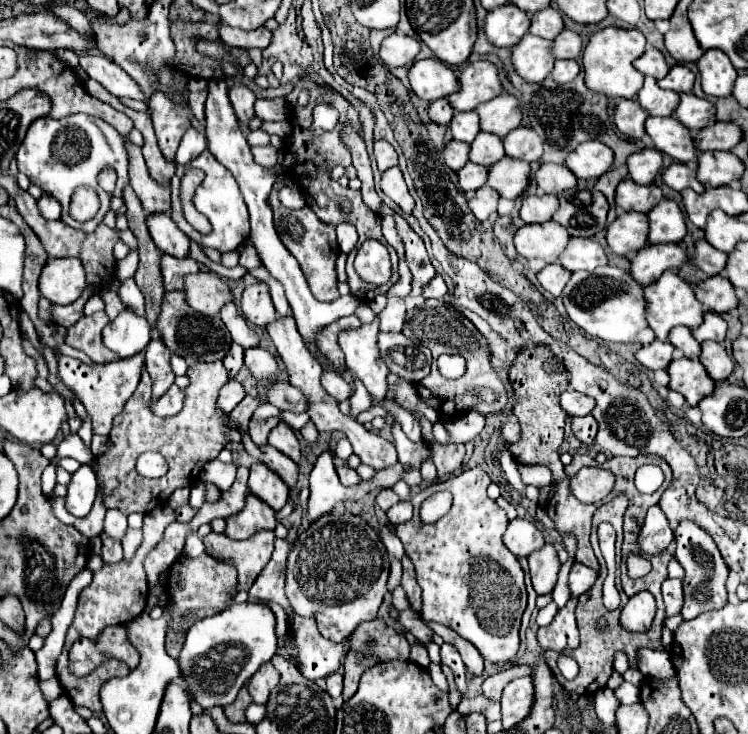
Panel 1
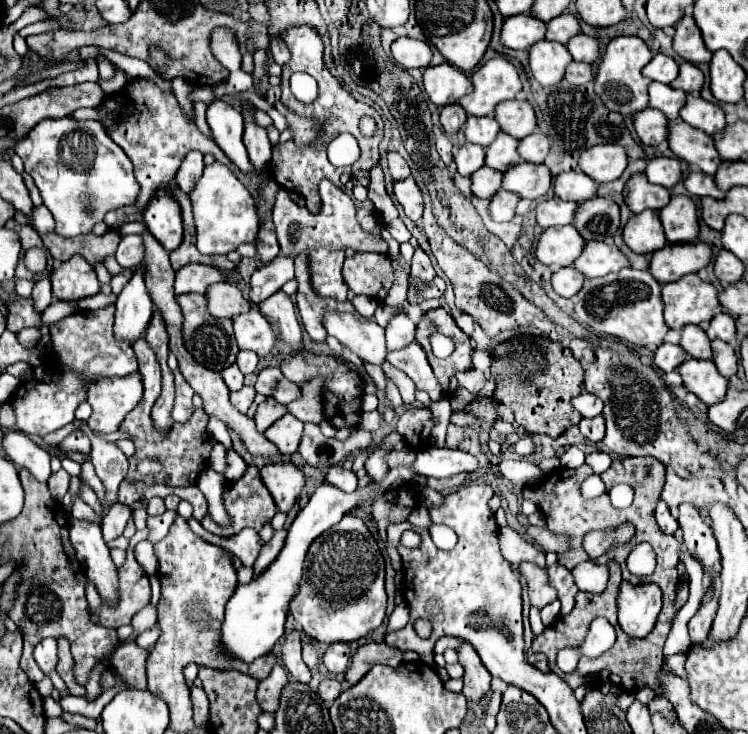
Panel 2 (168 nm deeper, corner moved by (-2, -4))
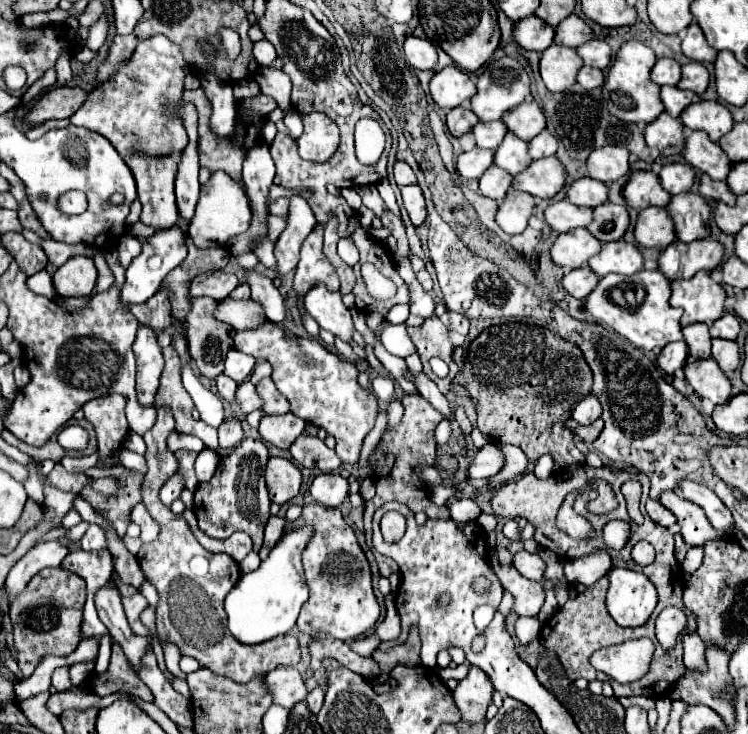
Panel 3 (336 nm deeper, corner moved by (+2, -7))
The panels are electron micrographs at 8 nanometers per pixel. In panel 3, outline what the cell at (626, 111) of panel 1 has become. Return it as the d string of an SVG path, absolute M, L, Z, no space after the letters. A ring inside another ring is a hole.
M661 113L645 127L645 141L649 147L657 147L665 157L681 153L685 143L683 123L679 119L669 117L667 113Z

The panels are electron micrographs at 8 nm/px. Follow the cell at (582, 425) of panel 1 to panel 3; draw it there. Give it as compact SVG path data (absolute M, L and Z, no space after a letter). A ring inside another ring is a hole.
M570 418L565 423L565 427L573 431L579 439L583 439L585 443L593 443L597 437L599 437L599 433L601 433L601 429L603 429L603 419L597 419L597 421L593 421L591 425L587 425L587 427L581 427L575 420Z

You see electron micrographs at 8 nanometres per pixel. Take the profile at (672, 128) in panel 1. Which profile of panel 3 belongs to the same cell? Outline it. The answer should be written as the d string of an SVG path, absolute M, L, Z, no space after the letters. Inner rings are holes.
M693 131L685 137L685 149L681 155L691 167L709 175L713 181L725 181L731 169L731 161L719 143L711 141L703 131Z

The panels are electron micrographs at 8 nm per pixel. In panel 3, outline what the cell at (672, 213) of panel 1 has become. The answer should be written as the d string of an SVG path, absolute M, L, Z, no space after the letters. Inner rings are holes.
M679 193L673 195L665 207L673 219L675 235L683 243L709 237L709 217L711 207L697 193Z

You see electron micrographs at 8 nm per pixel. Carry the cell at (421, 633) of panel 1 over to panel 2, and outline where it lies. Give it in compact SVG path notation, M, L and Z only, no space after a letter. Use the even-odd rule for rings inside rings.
M445 636L445 638L439 638L437 644L435 644L435 654L443 654L447 648L453 648L453 650L459 650L459 646L463 644L461 638L453 638L453 636Z

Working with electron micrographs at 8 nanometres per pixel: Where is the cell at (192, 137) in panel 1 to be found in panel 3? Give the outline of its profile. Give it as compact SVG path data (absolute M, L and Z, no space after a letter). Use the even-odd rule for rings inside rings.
M197 143L187 145L183 149L179 163L177 163L177 177L175 177L175 195L179 215L191 219L195 213L195 203L199 199L199 157L197 157Z

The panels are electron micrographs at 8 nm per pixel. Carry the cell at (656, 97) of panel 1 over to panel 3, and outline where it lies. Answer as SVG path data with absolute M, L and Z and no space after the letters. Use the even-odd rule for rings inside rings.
M663 85L659 97L661 97L661 103L665 107L665 113L669 113L671 117L679 117L681 111L695 99L695 93L681 91L681 89L671 87L671 85Z

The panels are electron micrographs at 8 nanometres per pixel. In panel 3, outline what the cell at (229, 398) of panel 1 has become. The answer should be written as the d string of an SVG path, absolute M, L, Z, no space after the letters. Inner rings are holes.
M245 381L245 383L241 383L237 387L237 399L235 401L237 401L243 415L247 415L247 413L251 413L255 409L261 409L261 399L257 397L255 385L251 381Z

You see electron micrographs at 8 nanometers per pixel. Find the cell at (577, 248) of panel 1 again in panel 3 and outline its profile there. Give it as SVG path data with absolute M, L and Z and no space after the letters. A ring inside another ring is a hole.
M621 239L621 241L605 243L603 249L595 257L591 257L591 261L587 261L587 267L591 267L591 271L597 277L603 277L607 273L631 275L641 271L643 257L635 243L625 243Z

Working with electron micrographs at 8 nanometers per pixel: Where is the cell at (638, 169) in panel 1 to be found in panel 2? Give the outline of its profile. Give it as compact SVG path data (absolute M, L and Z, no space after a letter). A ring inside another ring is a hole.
M665 156L653 158L653 160L649 160L645 174L651 184L659 184L659 186L665 186L671 190L675 184L679 184L683 180L681 160L665 158Z

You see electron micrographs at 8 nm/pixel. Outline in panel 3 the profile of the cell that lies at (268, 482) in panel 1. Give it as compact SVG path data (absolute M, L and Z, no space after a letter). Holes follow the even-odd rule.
M271 457L265 467L265 479L269 497L277 505L291 501L301 489L301 471L289 459Z

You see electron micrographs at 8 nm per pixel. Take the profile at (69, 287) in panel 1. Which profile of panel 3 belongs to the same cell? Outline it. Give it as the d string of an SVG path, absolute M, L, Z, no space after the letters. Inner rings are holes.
M71 257L53 273L53 287L59 297L85 297L95 289L97 269L89 257Z

